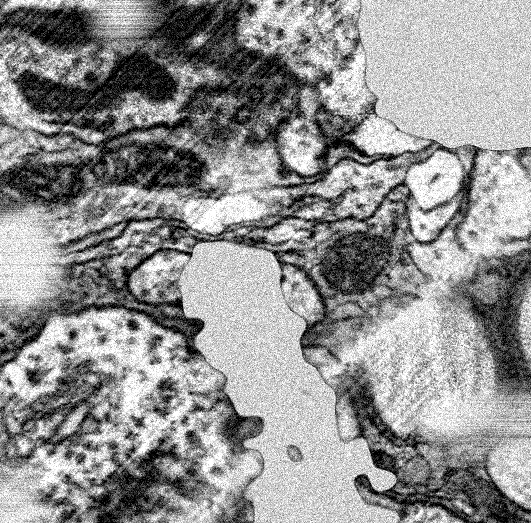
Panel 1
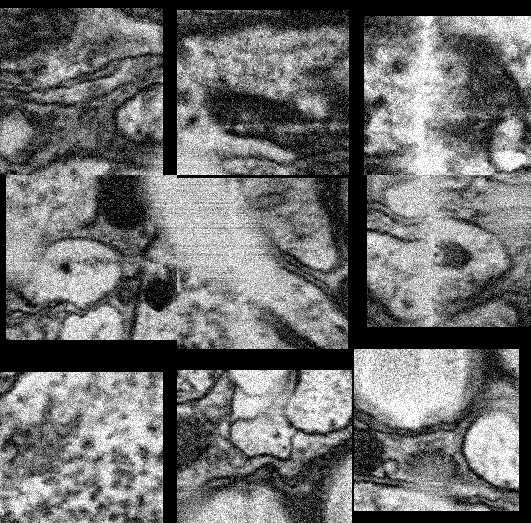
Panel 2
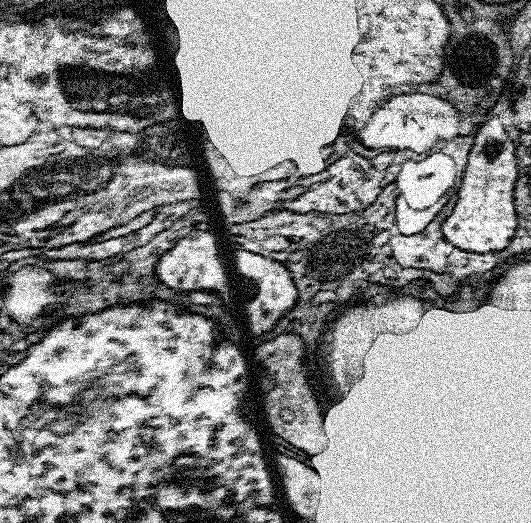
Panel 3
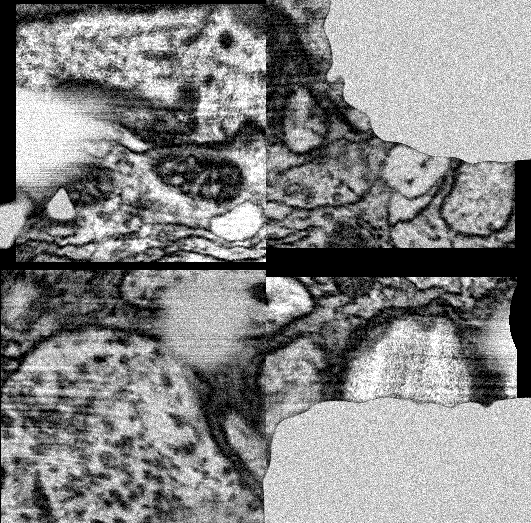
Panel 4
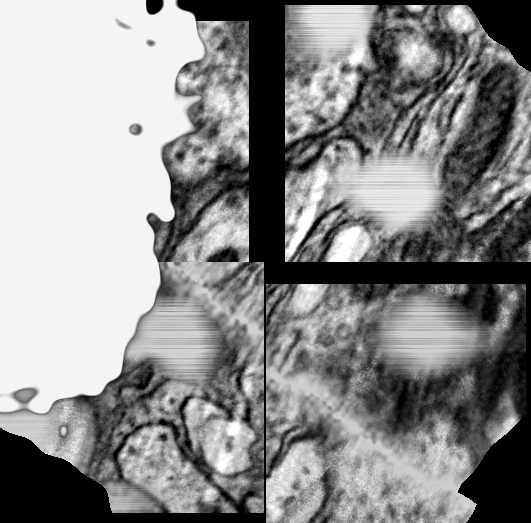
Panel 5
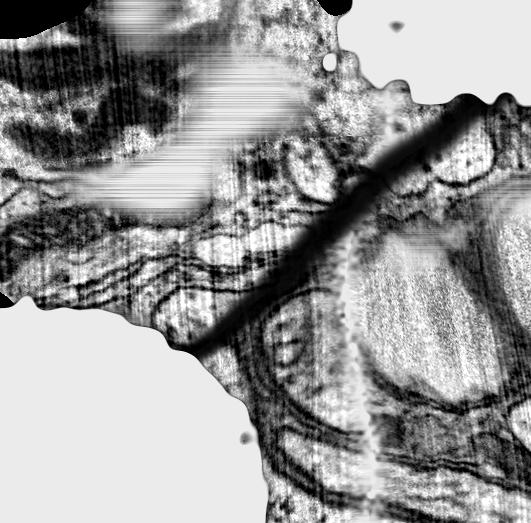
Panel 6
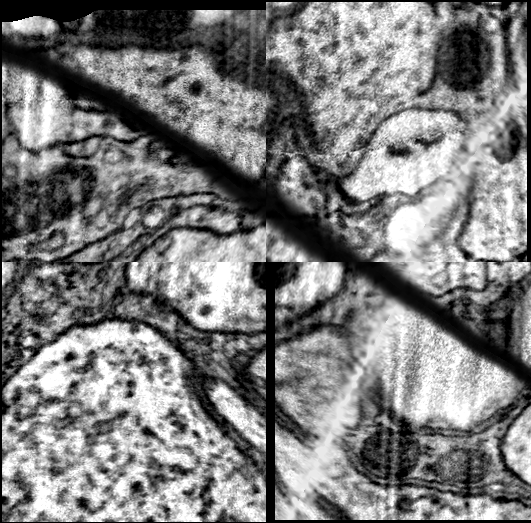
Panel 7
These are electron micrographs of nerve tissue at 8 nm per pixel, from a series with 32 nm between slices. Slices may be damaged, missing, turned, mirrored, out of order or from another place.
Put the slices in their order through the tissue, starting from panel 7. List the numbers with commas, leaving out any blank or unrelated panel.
7, 4, 2, 3, 5, 1, 6

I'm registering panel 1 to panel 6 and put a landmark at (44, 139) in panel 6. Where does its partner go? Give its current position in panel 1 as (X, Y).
(51, 93)

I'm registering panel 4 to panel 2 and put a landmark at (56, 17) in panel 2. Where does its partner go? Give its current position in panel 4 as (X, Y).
(96, 173)

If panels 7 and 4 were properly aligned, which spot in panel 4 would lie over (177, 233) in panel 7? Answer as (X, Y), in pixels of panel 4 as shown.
(186, 255)

